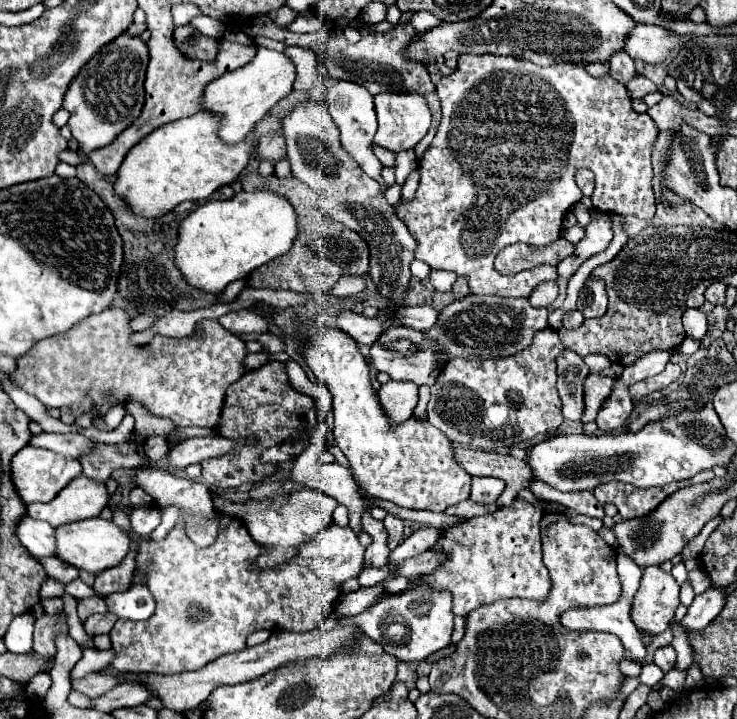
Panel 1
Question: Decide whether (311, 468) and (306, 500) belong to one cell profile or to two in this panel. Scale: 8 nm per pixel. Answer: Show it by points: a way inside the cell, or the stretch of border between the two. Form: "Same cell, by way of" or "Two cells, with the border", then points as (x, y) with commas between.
Two cells, with the border (302, 488), (326, 493), (326, 495), (329, 495), (331, 498), (335, 499), (336, 504)

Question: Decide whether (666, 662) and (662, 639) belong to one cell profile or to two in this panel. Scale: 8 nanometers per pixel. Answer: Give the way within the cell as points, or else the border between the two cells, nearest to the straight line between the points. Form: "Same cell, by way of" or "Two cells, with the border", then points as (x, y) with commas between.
Two cells, with the border (654, 662), (654, 653), (656, 652), (656, 649), (658, 649), (658, 647), (666, 647), (666, 645), (671, 645)

